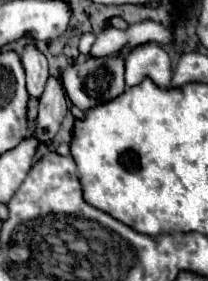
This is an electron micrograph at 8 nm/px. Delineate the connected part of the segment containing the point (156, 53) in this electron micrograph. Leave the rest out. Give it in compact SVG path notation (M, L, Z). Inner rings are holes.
M154 42L140 44L126 56L126 86L140 84L146 76L152 78L160 88L168 88L172 80L170 56Z

